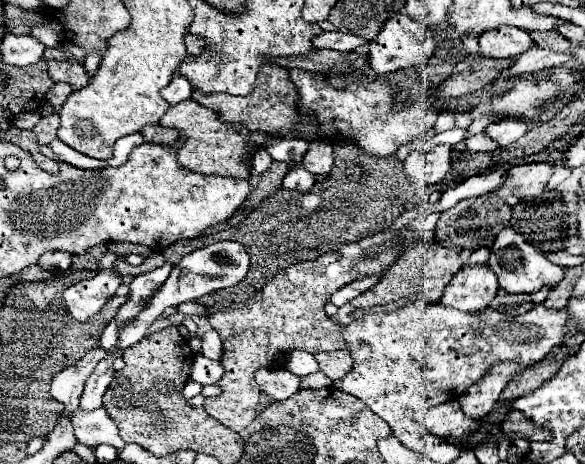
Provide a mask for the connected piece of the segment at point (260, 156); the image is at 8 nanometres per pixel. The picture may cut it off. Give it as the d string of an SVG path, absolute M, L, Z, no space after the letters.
M261 148L256 151L256 153L253 156L253 168L250 177L251 190L253 190L253 188L255 188L258 185L261 173L264 172L267 168L269 168L272 162L273 160L271 156L267 153L267 151L264 148Z

